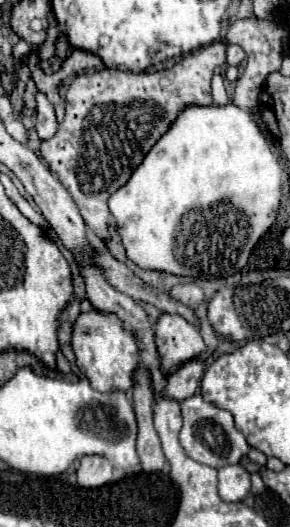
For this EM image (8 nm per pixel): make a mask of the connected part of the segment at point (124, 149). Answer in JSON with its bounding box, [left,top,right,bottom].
[40,41,228,241]

